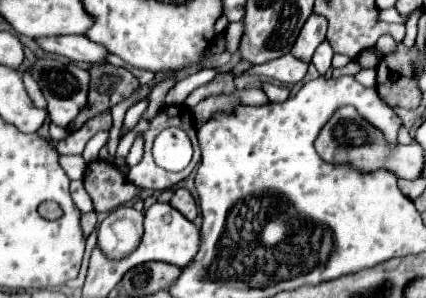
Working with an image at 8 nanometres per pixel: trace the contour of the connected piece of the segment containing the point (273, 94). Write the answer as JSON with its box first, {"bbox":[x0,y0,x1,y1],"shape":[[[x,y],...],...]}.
{"bbox":[262,83,290,103],"shape":[[[263,83],[262,89],[268,96],[269,101],[273,103],[281,103],[290,96],[290,90],[282,86],[274,86],[271,83]]]}

